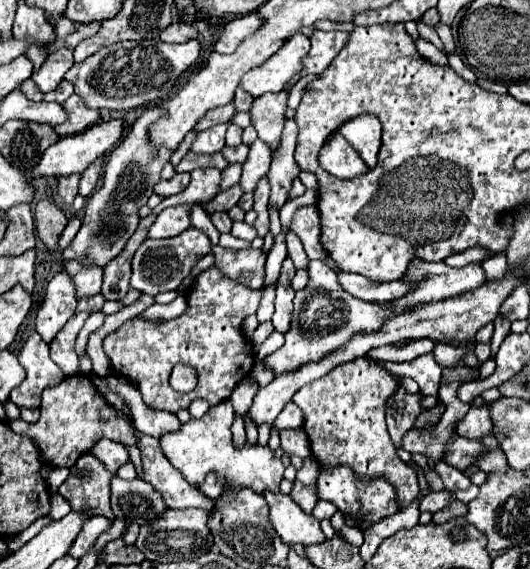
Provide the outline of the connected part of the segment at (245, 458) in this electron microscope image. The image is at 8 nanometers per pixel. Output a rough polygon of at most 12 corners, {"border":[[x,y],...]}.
{"border":[[228,401],[166,433],[168,461],[200,485],[278,493],[282,461],[266,445],[232,447]]}

